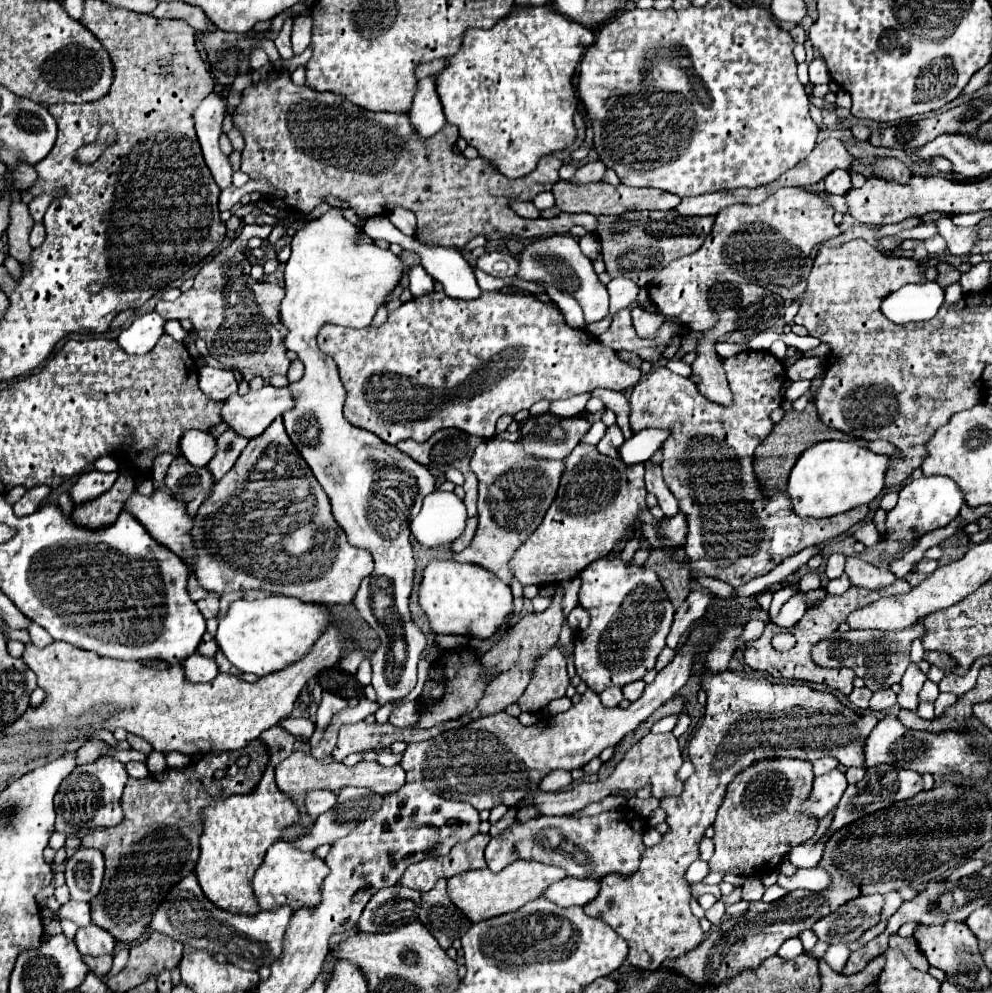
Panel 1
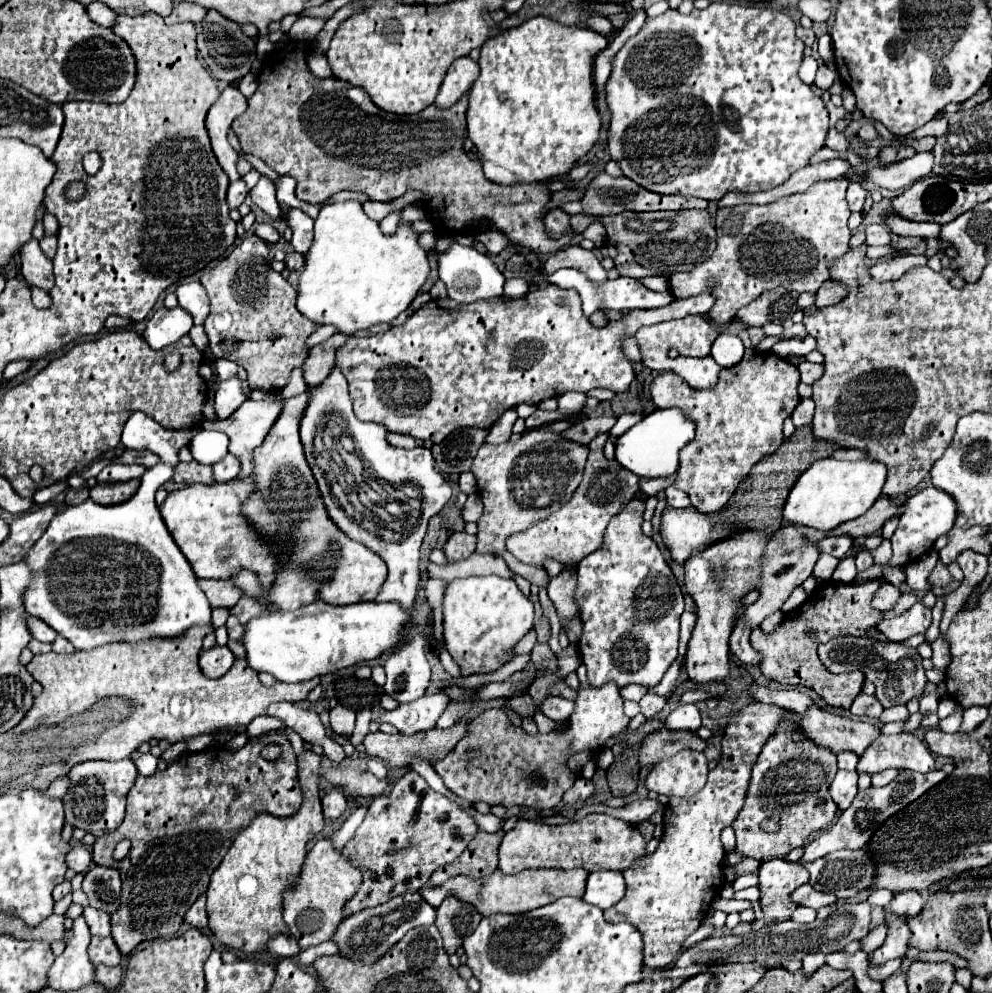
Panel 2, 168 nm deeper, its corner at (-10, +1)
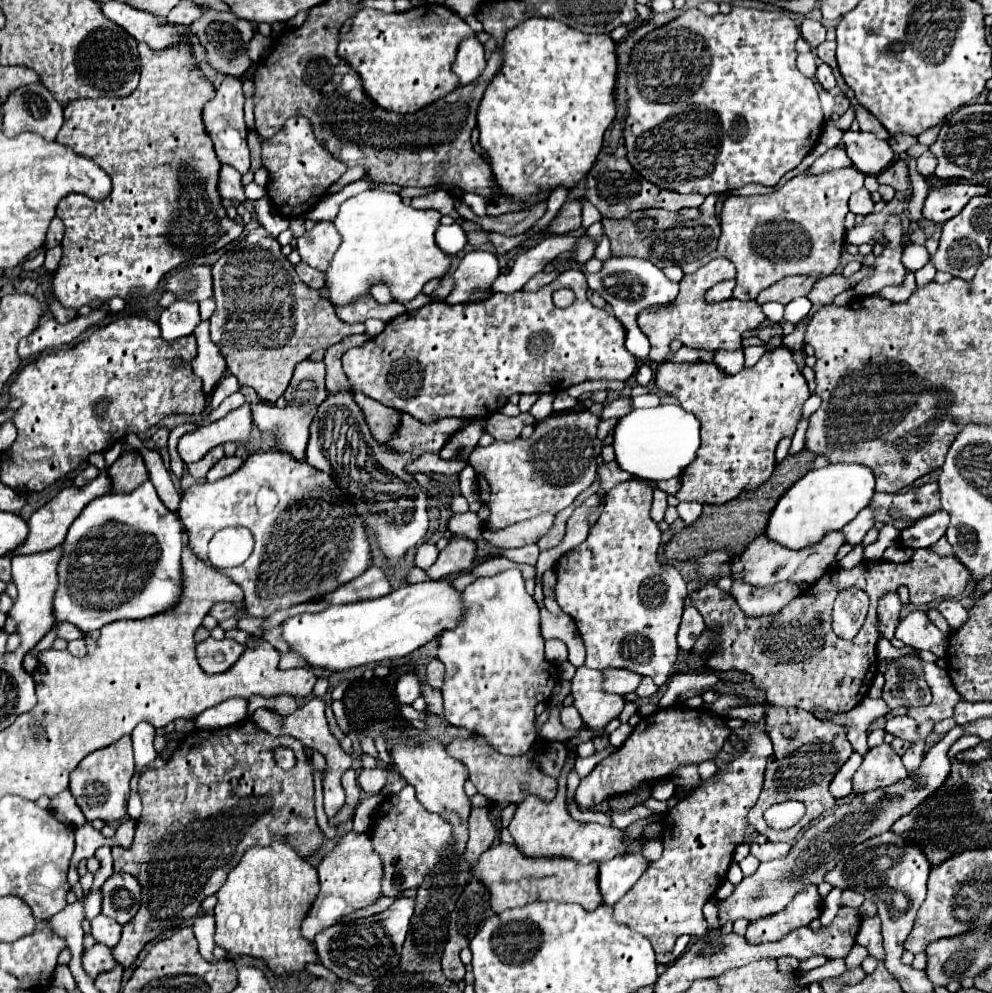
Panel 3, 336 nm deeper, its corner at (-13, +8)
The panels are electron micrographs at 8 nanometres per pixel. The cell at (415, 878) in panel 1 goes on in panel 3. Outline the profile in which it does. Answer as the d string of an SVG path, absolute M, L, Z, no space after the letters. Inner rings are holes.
M473 807L471 817L469 817L469 841L467 841L463 859L471 867L475 867L481 853L493 845L495 837L497 837L497 829L495 829L493 821L489 819L487 807Z

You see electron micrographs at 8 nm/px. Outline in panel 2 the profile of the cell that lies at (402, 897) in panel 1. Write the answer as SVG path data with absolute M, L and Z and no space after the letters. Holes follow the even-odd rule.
M408 892L404 896L396 896L376 908L366 908L364 912L356 912L340 922L336 928L332 942L338 946L338 954L344 958L354 958L362 960L364 964L374 964L374 960L380 960L392 944L396 944L408 930L422 926L422 924L432 924L436 920L436 910L422 900L418 892Z

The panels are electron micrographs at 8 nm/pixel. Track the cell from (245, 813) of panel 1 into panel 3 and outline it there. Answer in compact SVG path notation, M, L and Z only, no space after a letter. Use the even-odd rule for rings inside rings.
M287 839L271 841L265 847L251 845L251 849L243 853L241 861L231 869L231 873L227 875L227 881L217 891L215 943L233 955L251 955L251 957L265 959L265 963L271 969L275 969L277 975L299 973L307 963L317 961L317 955L311 949L311 943L303 939L299 933L299 925L303 917L307 915L307 909L311 907L315 893L319 893L317 869L309 865L305 857L299 857L299 851L293 845L289 845Z

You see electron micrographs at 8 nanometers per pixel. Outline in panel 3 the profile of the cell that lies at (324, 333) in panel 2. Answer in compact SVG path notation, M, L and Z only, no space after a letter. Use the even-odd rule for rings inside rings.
M371 295L367 297L361 297L357 299L355 303L351 305L345 305L345 307L337 307L337 317L345 323L363 323L371 317L375 319L381 319L381 321L391 321L395 319L397 315L403 315L407 309L405 305L401 303L389 303L389 305L381 305L377 303Z

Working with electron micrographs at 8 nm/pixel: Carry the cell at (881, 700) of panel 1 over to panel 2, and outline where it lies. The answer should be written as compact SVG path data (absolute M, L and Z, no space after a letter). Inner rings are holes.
M892 706L892 708L886 708L882 714L880 714L880 722L882 724L888 724L888 722L902 722L908 718L908 710L906 706Z

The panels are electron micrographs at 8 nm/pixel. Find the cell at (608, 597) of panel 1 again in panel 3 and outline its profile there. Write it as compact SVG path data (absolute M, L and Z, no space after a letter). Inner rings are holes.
M631 479L631 481L625 481L623 485L611 489L611 493L607 493L607 499L605 499L605 505L595 521L595 525L591 525L589 529L589 537L587 541L583 541L579 547L571 549L569 553L565 553L559 561L557 561L557 585L555 585L555 595L557 595L557 603L559 607L573 617L575 625L577 625L577 631L587 647L587 659L585 659L585 665L591 667L591 669L629 669L633 673L639 673L639 675L647 675L655 681L655 685L663 685L667 679L669 679L669 673L671 673L671 667L673 663L677 661L677 653L679 653L679 645L677 645L677 629L679 629L679 623L681 623L681 613L683 613L683 603L685 603L685 597L687 597L687 587L685 587L685 581L681 577L681 573L667 565L667 563L661 563L659 561L659 545L661 545L661 531L657 527L657 523L649 517L649 509L651 509L651 501L653 501L653 489L649 483L641 481L641 479Z

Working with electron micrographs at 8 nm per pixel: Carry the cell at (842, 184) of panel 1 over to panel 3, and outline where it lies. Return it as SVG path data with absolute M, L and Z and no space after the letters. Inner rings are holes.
M861 187L849 197L849 211L853 211L855 215L869 215L873 207L875 203L871 201L871 193L865 187Z

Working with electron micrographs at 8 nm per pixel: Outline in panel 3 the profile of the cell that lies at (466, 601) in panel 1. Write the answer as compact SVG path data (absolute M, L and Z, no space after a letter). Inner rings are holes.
M507 569L493 577L479 577L461 591L463 617L455 629L447 629L441 635L437 659L445 665L443 711L451 725L469 729L471 733L487 735L489 743L503 755L525 753L535 743L535 705L547 701L559 671L543 655L543 637L539 633L539 607L535 599L525 591L525 579L519 569Z

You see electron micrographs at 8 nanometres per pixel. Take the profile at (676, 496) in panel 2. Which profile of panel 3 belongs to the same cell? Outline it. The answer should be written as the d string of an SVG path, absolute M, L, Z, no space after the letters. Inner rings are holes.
M679 501L677 511L679 511L679 517L685 523L691 523L701 515L701 503L697 503L697 501Z

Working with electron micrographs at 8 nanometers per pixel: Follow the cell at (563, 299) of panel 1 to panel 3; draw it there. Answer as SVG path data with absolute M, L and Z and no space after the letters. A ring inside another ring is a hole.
M613 257L603 263L603 269L595 275L587 273L587 285L589 289L597 291L613 309L615 317L625 325L627 329L627 349L637 357L637 359L647 359L649 355L649 341L641 331L637 331L637 313L647 307L647 305L657 305L657 303L671 303L675 301L679 293L679 283L669 281L659 267L655 267L651 261L637 259L637 257Z

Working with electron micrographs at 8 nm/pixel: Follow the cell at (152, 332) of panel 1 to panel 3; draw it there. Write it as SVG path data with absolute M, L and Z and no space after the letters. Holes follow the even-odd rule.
M175 301L167 309L163 309L159 317L161 337L165 341L179 339L183 335L191 335L199 325L199 305L193 301Z

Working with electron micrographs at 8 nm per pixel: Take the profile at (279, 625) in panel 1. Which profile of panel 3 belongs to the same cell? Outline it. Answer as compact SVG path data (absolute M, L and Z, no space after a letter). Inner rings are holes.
M437 579L395 589L379 599L329 605L319 613L289 617L281 623L281 635L289 645L289 651L305 659L309 667L345 671L351 667L409 655L441 631L455 627L461 611L463 605L459 591L453 589L449 579Z

